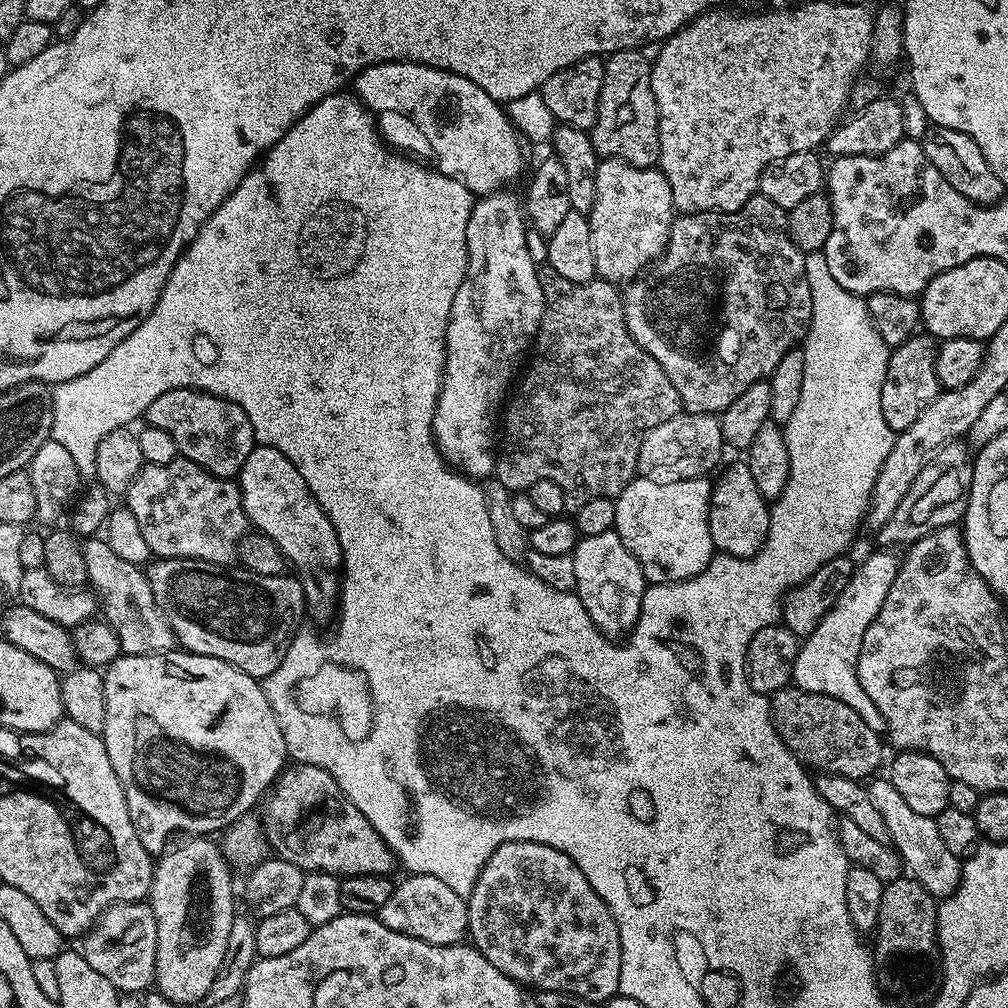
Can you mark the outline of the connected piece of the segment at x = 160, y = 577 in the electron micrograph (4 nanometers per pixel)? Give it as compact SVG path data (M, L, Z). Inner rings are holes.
M153 559L150 564L150 579L156 604L170 622L177 645L183 651L222 658L222 662L230 662L255 680L263 681L265 676L272 676L274 670L280 668L280 659L292 643L300 611L305 611L306 608L306 588L292 576L277 574L259 577L243 570L236 570L231 576L226 569L220 567L219 563L211 564L205 560Z

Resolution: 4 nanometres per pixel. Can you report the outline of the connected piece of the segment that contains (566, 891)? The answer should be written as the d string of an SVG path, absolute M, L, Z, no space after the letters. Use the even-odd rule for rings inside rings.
M506 842L490 854L490 858L482 866L478 878L474 882L474 890L466 897L468 902L468 936L471 943L490 962L490 966L498 966L502 974L506 974L511 980L521 986L529 984L532 990L545 992L565 992L574 994L578 998L586 998L597 1002L607 1002L611 996L617 995L620 990L620 967L622 966L622 953L620 950L620 931L616 925L616 919L608 903L590 886L586 874L578 870L578 866L562 850L554 846L546 846L542 842Z

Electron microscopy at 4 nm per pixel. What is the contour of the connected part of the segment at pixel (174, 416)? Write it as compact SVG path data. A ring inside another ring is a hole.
M171 388L166 390L166 394L158 394L158 398L150 402L150 406L143 414L143 419L151 427L166 430L166 434L174 438L176 451L183 459L202 466L215 476L239 477L241 466L246 462L250 450L258 443L254 430L250 426L250 418L246 418L246 410L242 410L242 406L238 406L233 400L223 400L209 392L202 392L199 388Z

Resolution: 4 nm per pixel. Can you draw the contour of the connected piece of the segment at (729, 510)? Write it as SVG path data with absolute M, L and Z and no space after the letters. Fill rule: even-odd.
M747 462L732 464L716 480L712 488L712 497L707 497L708 529L713 549L725 556L734 556L737 560L747 560L760 551L768 539L768 528L772 525L769 501L758 490L754 474L750 474Z

